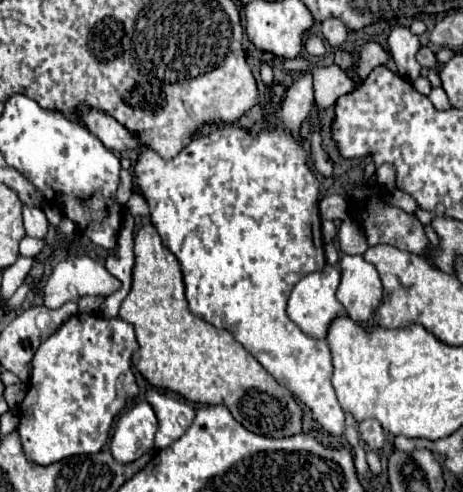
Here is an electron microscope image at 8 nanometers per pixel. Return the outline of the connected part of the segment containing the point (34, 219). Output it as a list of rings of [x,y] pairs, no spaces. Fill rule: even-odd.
[[[23,205],[23,221],[25,221],[25,231],[27,231],[29,237],[43,239],[47,235],[49,221],[47,221],[45,213],[39,207]]]

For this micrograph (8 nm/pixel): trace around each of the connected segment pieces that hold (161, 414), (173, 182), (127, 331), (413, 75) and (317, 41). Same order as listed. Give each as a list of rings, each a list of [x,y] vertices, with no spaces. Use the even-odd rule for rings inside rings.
[[[157,389],[145,391],[143,399],[153,407],[159,421],[159,429],[155,435],[155,449],[163,449],[171,445],[175,439],[179,439],[179,435],[187,431],[191,419],[195,417],[195,409],[191,405],[187,405],[181,399],[173,399],[167,393],[159,393]]]
[[[227,127],[223,131],[215,131],[213,135],[207,137],[197,137],[189,147],[185,147],[177,157],[173,159],[163,159],[159,155],[155,155],[155,151],[141,151],[135,169],[135,185],[141,191],[141,195],[147,199],[149,203],[149,211],[151,211],[151,223],[157,229],[163,245],[177,257],[177,261],[181,263],[181,271],[183,271],[183,283],[185,283],[185,297],[189,303],[189,311],[193,315],[197,315],[199,319],[219,327],[219,329],[227,329],[233,333],[233,337],[273,375],[273,379],[287,387],[291,391],[291,395],[295,399],[299,399],[309,411],[311,417],[315,421],[315,425],[333,437],[341,437],[345,433],[345,413],[335,397],[335,391],[331,387],[331,351],[327,347],[325,339],[313,339],[311,335],[303,333],[285,313],[287,307],[287,299],[291,289],[309,273],[313,271],[321,271],[325,267],[325,253],[323,253],[323,239],[321,239],[321,217],[319,217],[319,209],[317,209],[317,201],[319,201],[319,183],[317,177],[313,175],[311,167],[309,167],[309,157],[307,151],[303,147],[303,143],[299,139],[293,137],[291,131],[283,129],[283,127],[275,127],[275,129],[263,129],[257,135],[251,135],[249,131],[245,131],[243,127]]]
[[[77,313],[69,317],[49,339],[45,339],[33,355],[31,383],[19,407],[17,435],[23,453],[37,465],[51,465],[61,459],[85,453],[97,453],[109,439],[109,429],[119,411],[139,395],[131,371],[131,353],[137,349],[135,331],[123,319],[103,319],[99,315]]]
[[[395,27],[389,35],[389,51],[395,59],[395,65],[401,73],[401,77],[413,81],[419,77],[419,71],[421,71],[421,65],[417,63],[415,55],[417,51],[421,49],[421,43],[419,43],[419,37],[413,35],[407,27]]]
[[[307,33],[307,37],[305,37],[305,49],[307,49],[309,55],[317,55],[317,57],[327,53],[325,41],[321,37],[317,37],[317,35],[311,35],[311,33]]]

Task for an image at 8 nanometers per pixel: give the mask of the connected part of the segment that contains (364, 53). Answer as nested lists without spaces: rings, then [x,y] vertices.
[[[367,43],[359,53],[359,65],[353,73],[355,73],[355,77],[367,77],[369,71],[373,71],[377,65],[385,63],[387,59],[389,59],[389,55],[385,53],[385,49],[381,49],[379,43]]]

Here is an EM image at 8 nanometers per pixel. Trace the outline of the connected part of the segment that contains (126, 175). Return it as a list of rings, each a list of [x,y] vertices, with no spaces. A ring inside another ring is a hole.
[[[121,171],[121,183],[119,183],[117,193],[115,193],[117,203],[125,205],[125,203],[127,203],[127,199],[131,197],[131,193],[133,193],[133,177],[131,177],[131,173],[129,173],[129,171]]]

